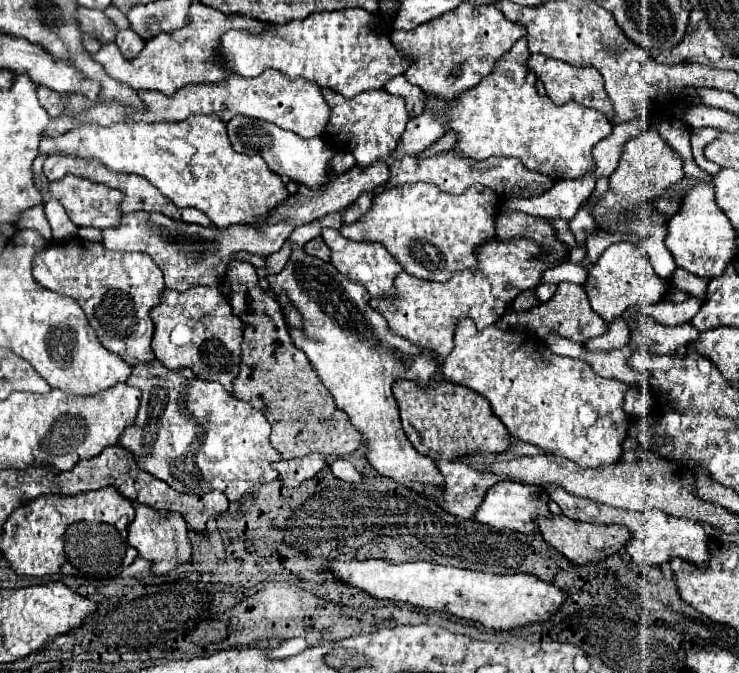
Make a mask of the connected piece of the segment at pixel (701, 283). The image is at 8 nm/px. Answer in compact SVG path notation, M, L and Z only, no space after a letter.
M676 269L676 271L672 273L670 281L672 281L672 287L676 287L676 289L688 293L688 295L694 295L694 297L698 297L698 299L704 299L706 283L708 283L706 279L700 279L700 277L696 277L696 275L692 275L692 273L686 273L684 269Z

